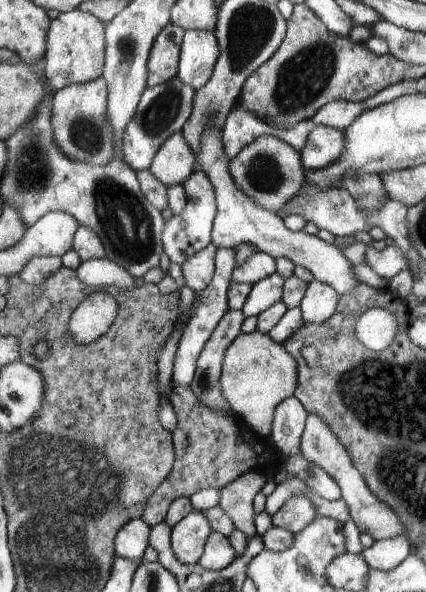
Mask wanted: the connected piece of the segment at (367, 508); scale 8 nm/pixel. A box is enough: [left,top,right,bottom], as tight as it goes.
[300,413,407,541]

